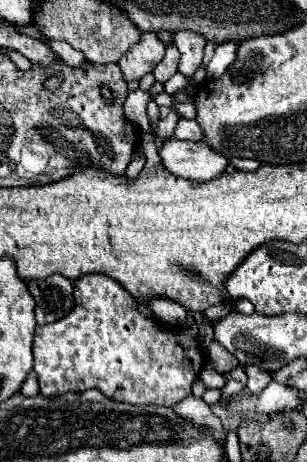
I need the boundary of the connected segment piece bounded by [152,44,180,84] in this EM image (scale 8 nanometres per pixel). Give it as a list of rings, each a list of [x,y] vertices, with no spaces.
[[[174,44],[166,46],[166,54],[164,54],[162,62],[152,70],[154,78],[156,78],[158,82],[164,84],[164,82],[178,70],[178,60],[180,60],[180,52],[178,52],[178,48],[176,48]]]

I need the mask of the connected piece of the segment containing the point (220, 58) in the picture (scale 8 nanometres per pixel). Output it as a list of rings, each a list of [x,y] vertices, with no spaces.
[[[222,42],[218,44],[212,60],[206,64],[206,72],[210,80],[220,78],[220,74],[224,74],[224,70],[234,62],[236,58],[236,44],[234,42]]]

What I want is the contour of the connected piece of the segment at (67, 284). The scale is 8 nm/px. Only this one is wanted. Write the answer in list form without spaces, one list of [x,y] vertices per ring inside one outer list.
[[[52,274],[46,280],[28,282],[28,290],[36,300],[34,314],[38,324],[48,324],[58,318],[64,318],[64,314],[72,310],[74,306],[72,286],[74,282],[60,274]]]

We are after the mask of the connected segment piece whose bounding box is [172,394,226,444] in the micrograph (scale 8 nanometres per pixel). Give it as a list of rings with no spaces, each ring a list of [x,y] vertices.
[[[192,394],[186,396],[180,404],[176,404],[172,410],[176,410],[176,414],[182,414],[182,418],[190,420],[196,428],[206,428],[212,432],[214,440],[218,444],[224,444],[226,440],[226,430],[220,422],[218,416],[214,416],[214,412],[210,410],[210,406],[202,400],[202,398],[194,398]]]

